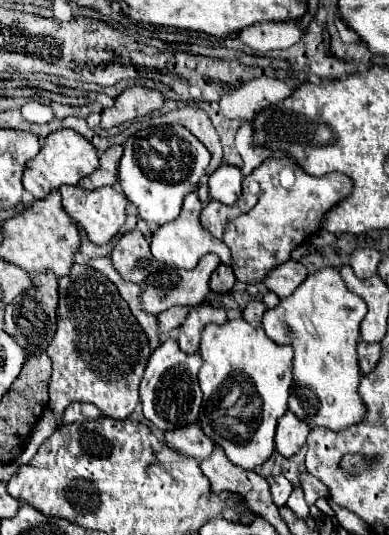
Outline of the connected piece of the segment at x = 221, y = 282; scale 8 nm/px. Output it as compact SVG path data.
M220 264L220 266L214 270L214 276L210 278L210 288L212 288L212 292L216 292L216 294L226 294L226 292L232 290L234 282L236 282L236 276L234 276L232 268L226 266L226 264Z

